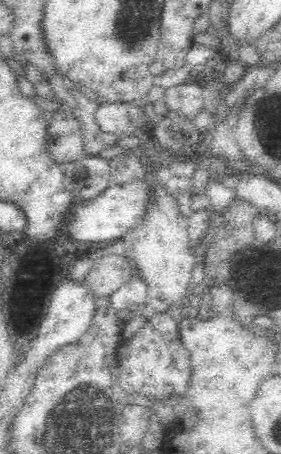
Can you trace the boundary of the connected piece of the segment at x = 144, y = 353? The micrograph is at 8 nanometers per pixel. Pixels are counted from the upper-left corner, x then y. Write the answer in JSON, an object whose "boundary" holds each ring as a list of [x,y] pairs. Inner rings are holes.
{"boundary":[[[155,313],[152,315],[152,317],[149,317],[145,325],[140,328],[135,335],[121,343],[117,353],[120,353],[120,355],[117,355],[117,361],[118,357],[120,357],[120,373],[118,373],[118,379],[116,379],[116,381],[118,381],[118,385],[120,385],[120,387],[122,387],[126,393],[134,393],[134,391],[136,391],[136,393],[140,393],[140,395],[144,395],[144,397],[148,397],[148,395],[162,395],[162,397],[160,397],[162,401],[170,401],[170,397],[178,399],[180,395],[184,395],[184,397],[186,397],[185,393],[188,391],[188,383],[190,383],[191,380],[190,373],[193,372],[192,365],[190,365],[190,351],[188,351],[188,349],[184,347],[184,343],[180,341],[180,329],[178,329],[178,321],[172,317],[172,313]]]}

